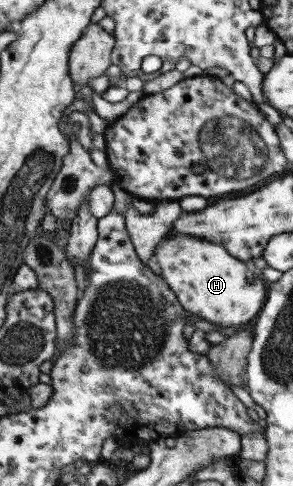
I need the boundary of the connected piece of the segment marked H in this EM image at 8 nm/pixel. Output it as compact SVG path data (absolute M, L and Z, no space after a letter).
M172 231L171 236L164 235L157 242L152 258L157 259L162 280L183 310L217 325L226 334L253 320L265 302L266 282L249 264L232 258L219 244Z

